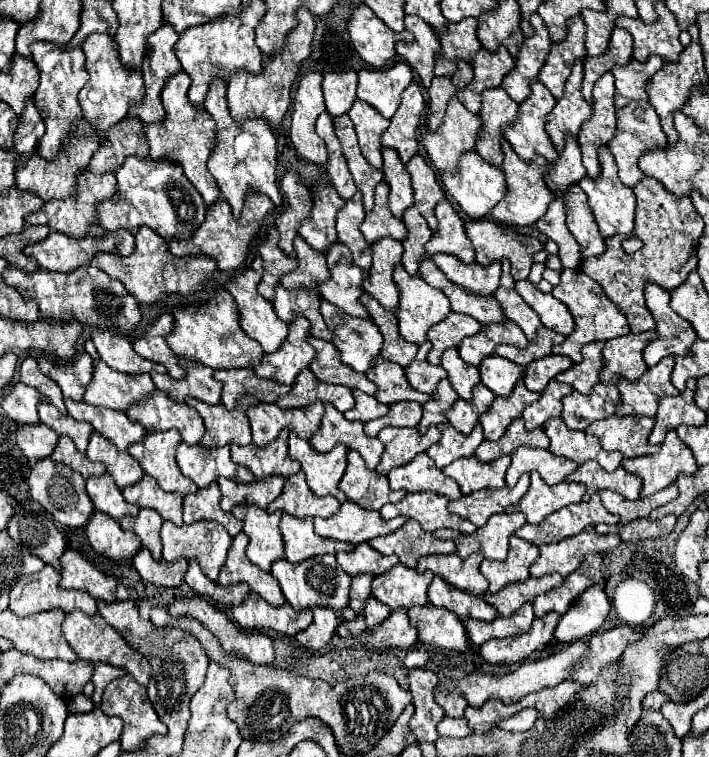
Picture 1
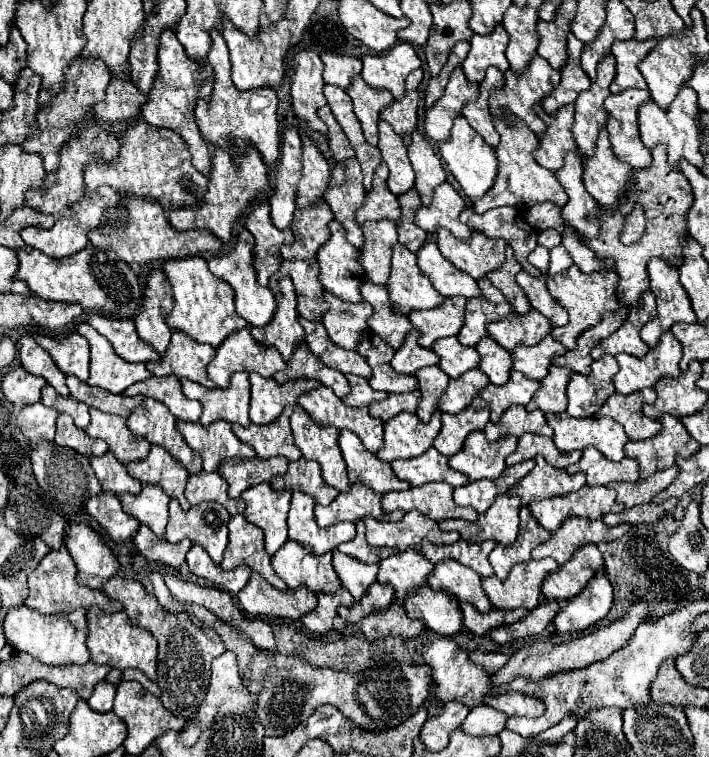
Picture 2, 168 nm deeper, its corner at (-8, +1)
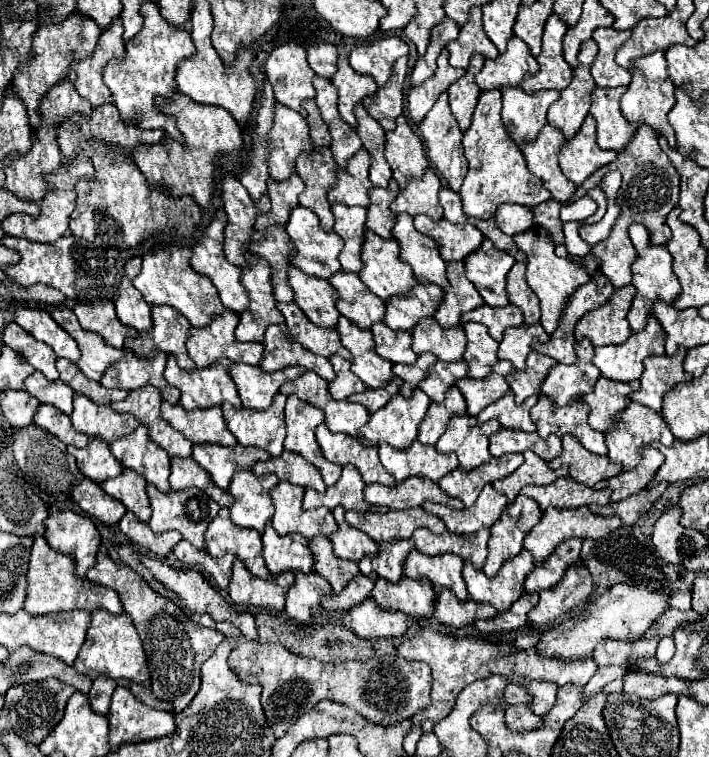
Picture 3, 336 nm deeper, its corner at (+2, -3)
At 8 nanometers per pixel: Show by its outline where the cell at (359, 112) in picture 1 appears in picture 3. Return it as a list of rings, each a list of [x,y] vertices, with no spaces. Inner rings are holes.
[[[339,46],[339,64],[337,64],[337,72],[331,78],[331,82],[339,90],[339,114],[341,114],[341,118],[351,128],[357,128],[355,106],[361,104],[367,96],[375,94],[375,90],[377,90],[375,80],[371,80],[371,76],[359,76],[349,66],[349,60],[343,52],[343,46]]]

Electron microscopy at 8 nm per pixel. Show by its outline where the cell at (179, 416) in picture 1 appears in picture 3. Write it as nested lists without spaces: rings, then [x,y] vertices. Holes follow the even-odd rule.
[[[125,350],[125,360],[107,368],[101,384],[105,388],[123,388],[129,392],[151,384],[159,388],[163,400],[171,404],[179,404],[181,392],[177,388],[171,388],[163,380],[165,360],[167,356],[155,356],[155,360],[135,360],[135,356],[131,356],[131,352]]]

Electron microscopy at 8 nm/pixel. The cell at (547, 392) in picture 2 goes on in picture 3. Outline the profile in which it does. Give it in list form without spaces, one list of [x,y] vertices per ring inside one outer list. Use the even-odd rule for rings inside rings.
[[[533,350],[527,358],[527,368],[523,372],[515,370],[509,376],[509,386],[511,386],[511,392],[515,394],[515,402],[523,404],[525,398],[529,398],[533,394],[541,394],[541,384],[555,364],[557,364],[557,360],[551,360],[547,356],[539,356]]]

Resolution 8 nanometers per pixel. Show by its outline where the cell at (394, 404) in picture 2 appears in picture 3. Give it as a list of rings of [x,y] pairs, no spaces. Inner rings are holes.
[[[395,378],[395,380],[391,380],[391,384],[389,384],[387,388],[377,388],[377,390],[371,390],[371,388],[369,388],[365,394],[351,396],[351,402],[357,402],[357,404],[365,406],[367,412],[373,414],[373,412],[377,412],[379,408],[383,408],[391,398],[395,398],[395,396],[399,394],[401,384],[403,384],[403,380]]]

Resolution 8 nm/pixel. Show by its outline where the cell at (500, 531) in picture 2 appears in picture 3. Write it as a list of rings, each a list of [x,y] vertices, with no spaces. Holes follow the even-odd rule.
[[[487,484],[481,490],[477,502],[463,512],[455,512],[443,504],[423,504],[423,510],[439,516],[453,534],[473,534],[479,528],[491,528],[495,522],[499,522],[505,506],[507,498]]]

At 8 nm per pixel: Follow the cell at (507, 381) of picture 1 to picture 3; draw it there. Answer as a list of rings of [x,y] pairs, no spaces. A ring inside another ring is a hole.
[[[465,322],[463,330],[467,336],[467,348],[463,360],[469,366],[469,378],[477,378],[477,380],[487,378],[497,362],[499,344],[487,334],[487,328],[483,328],[483,324]]]

